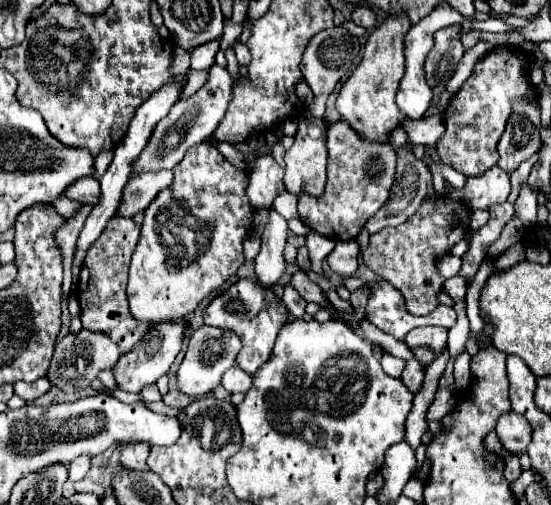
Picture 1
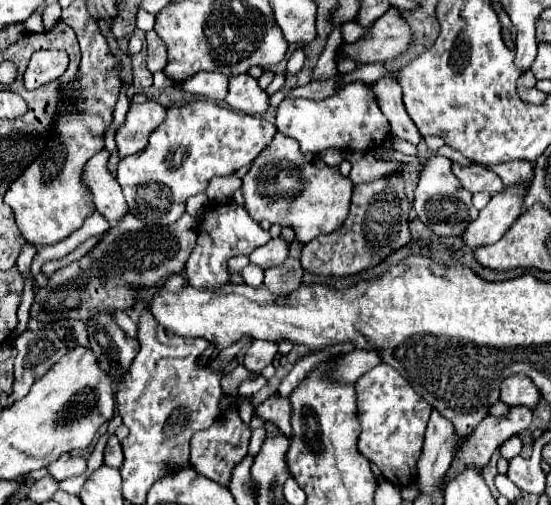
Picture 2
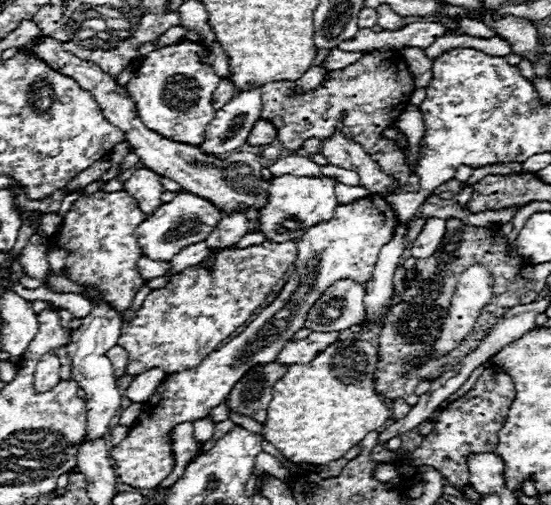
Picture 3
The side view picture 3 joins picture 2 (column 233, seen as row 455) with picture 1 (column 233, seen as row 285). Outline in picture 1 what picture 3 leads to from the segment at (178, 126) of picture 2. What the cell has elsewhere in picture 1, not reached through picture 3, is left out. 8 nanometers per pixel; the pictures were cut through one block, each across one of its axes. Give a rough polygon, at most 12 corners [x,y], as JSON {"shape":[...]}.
{"shape":[[238,280],[208,304],[204,324],[238,334],[236,366],[270,358],[290,310]]}

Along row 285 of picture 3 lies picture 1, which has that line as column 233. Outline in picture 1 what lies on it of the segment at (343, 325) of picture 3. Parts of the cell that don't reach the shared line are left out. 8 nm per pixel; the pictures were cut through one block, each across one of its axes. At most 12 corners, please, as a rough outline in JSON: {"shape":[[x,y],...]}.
{"shape":[[200,326],[176,372],[178,390],[208,396],[234,366],[234,332]]}

